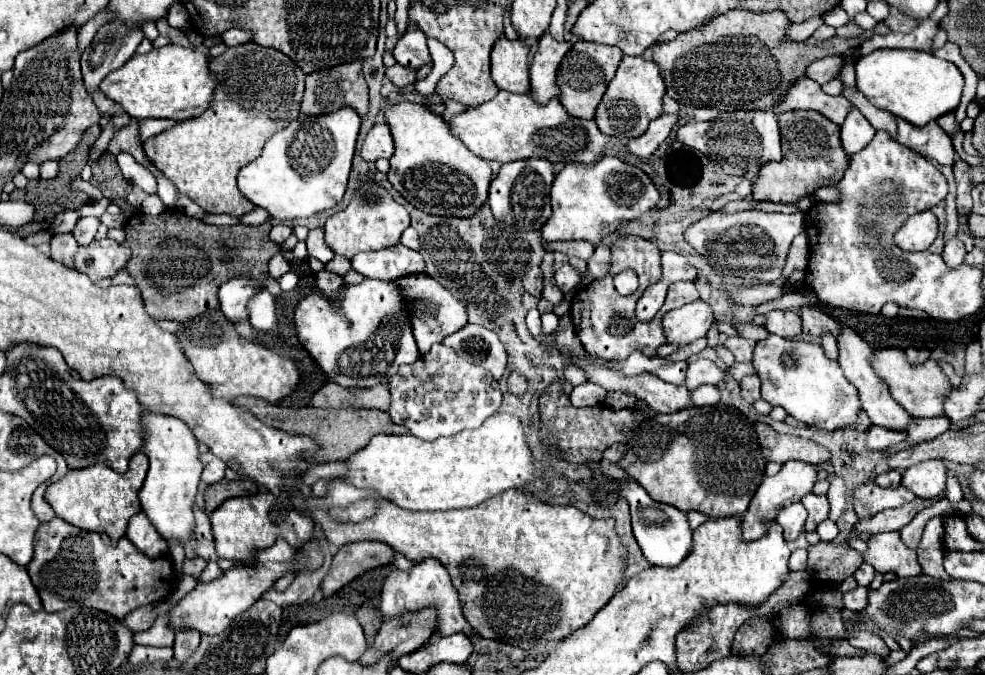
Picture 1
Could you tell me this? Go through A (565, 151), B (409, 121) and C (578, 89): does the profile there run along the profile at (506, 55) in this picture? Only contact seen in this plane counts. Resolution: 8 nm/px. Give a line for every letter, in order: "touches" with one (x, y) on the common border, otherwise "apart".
A: touches (513, 91)
B: apart
C: apart

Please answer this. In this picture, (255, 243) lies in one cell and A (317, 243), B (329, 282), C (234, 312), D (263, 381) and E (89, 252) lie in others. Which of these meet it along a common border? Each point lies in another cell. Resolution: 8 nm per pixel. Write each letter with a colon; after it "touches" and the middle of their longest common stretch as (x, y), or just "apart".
A: apart
B: apart
C: touches (229, 279)
D: touches (200, 313)
E: touches (131, 253)

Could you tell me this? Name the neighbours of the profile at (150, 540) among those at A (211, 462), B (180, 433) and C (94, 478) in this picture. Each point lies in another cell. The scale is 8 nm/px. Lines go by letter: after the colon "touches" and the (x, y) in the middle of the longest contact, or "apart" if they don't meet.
A: apart
B: touches (154, 526)
C: touches (128, 521)

